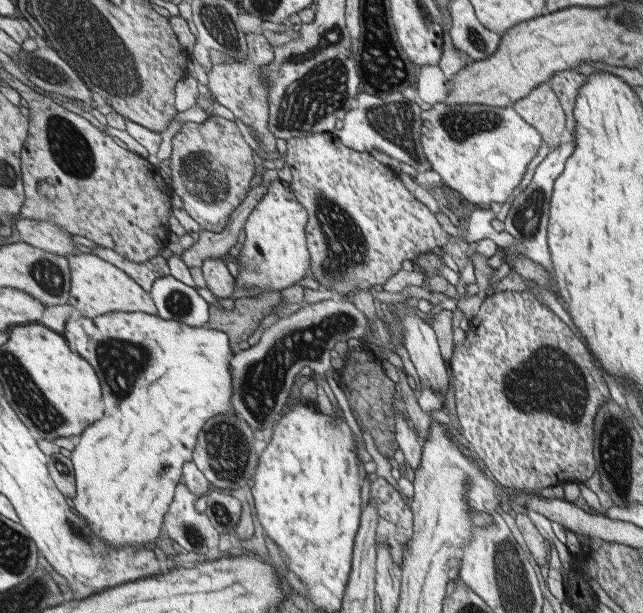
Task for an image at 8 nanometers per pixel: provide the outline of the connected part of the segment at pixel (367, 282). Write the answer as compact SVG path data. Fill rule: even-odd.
M334 132L290 139L286 159L294 176L291 183L293 191L309 210L310 223L307 231L313 259L313 276L321 287L332 290L336 296L352 298L352 292L369 290L376 284L383 285L402 268L404 260L413 262L419 256L450 242L450 236L440 226L438 218L408 192L408 188L388 166L374 160L366 152L348 148Z

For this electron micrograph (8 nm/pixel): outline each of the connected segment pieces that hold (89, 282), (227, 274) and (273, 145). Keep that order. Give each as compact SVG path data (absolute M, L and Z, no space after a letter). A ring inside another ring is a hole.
M81 253L68 257L74 276L69 304L80 310L84 316L98 318L115 312L147 312L158 315L158 306L150 291L132 278L123 268L96 254Z
M208 259L202 266L208 288L217 298L232 298L236 294L235 268L224 259Z
M261 32L246 34L250 54L246 62L221 63L213 65L207 73L208 87L214 92L218 103L229 109L237 121L252 127L254 135L258 135L260 144L266 152L278 151L278 137L271 131L270 83L265 80L261 68L270 66L277 59L276 47L268 42Z

